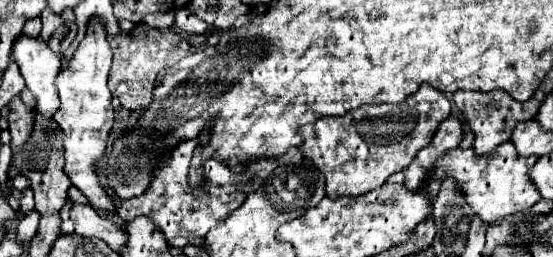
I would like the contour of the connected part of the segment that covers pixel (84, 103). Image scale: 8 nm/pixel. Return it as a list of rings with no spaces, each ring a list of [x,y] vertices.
[[[89,24],[87,34],[81,40],[75,56],[65,64],[57,76],[57,90],[61,106],[55,112],[53,120],[59,124],[63,134],[63,156],[65,156],[65,174],[71,184],[83,192],[89,200],[89,206],[99,208],[109,214],[117,214],[113,198],[105,192],[95,172],[95,162],[105,156],[109,132],[113,128],[115,110],[111,106],[111,92],[107,88],[107,74],[111,68],[111,48],[107,42],[103,24]]]

